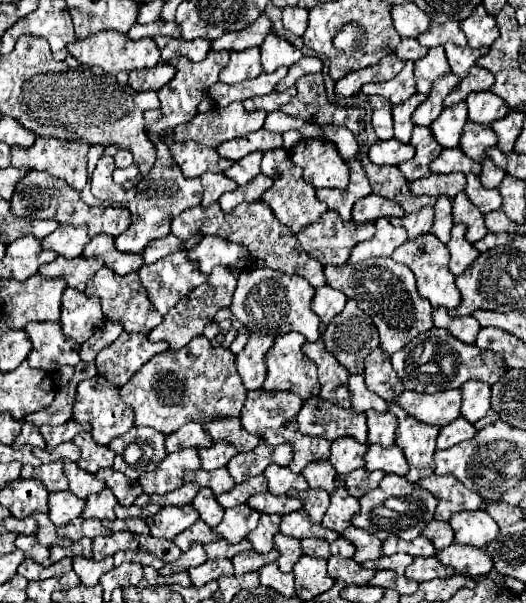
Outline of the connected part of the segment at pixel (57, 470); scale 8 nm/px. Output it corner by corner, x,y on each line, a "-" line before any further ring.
62,462
42,464
38,468
34,468
34,466
22,466
22,474
20,476
22,478
38,478
38,480
42,480
44,486
48,488
48,492
58,492
58,490
66,490
68,488

